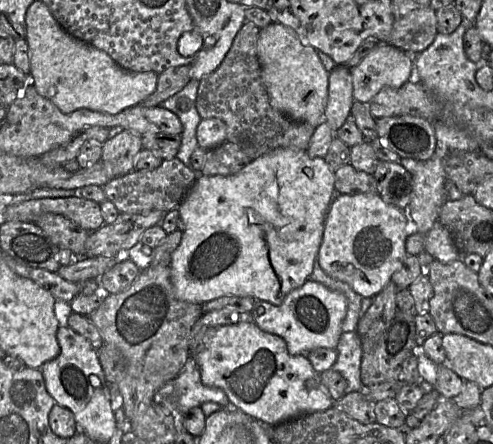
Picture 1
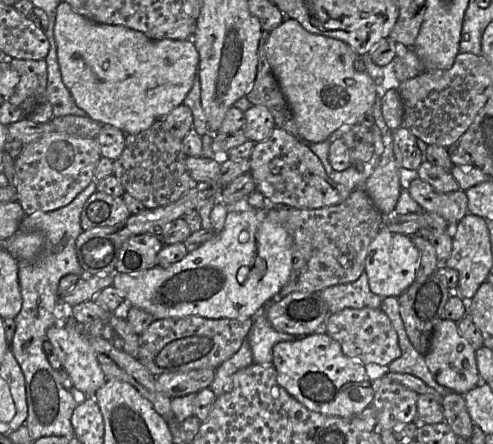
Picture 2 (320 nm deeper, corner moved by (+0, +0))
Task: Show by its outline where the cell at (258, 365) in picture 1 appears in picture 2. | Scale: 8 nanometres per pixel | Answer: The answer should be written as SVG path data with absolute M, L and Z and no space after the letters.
M314 333L273 347L277 382L309 410L327 416L352 417L371 406L375 391L365 365L347 357L341 345L326 333Z

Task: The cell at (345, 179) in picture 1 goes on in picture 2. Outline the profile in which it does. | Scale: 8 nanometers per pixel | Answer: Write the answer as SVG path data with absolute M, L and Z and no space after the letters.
M408 177L406 180L406 188L403 189L408 191L410 196L421 206L423 210L440 215L451 225L456 225L469 213L468 198L463 190L449 193L438 193L429 183L417 177Z

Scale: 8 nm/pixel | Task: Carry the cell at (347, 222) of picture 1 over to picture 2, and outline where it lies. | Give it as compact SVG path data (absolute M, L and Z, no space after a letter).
M381 229L368 247L365 271L371 291L382 297L399 297L416 280L419 251L412 238Z

